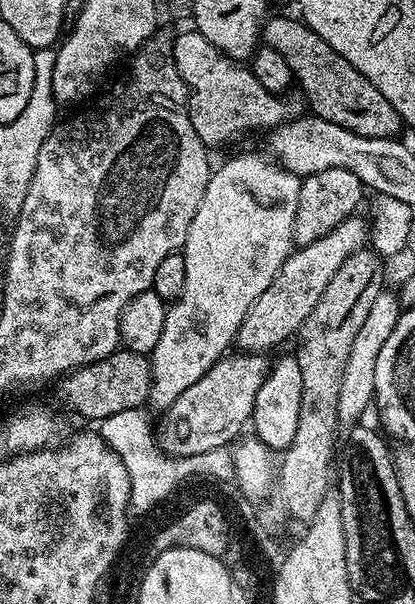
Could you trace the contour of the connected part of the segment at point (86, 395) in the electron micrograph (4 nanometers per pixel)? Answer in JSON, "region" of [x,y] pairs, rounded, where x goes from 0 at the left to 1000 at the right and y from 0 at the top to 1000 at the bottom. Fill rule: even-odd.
{"region":[[[284,578],[246,598],[227,598],[147,621],[133,641],[137,657],[169,679],[186,680],[202,694],[243,697],[294,679],[340,677],[357,667],[366,642],[366,604],[359,589]]]}

